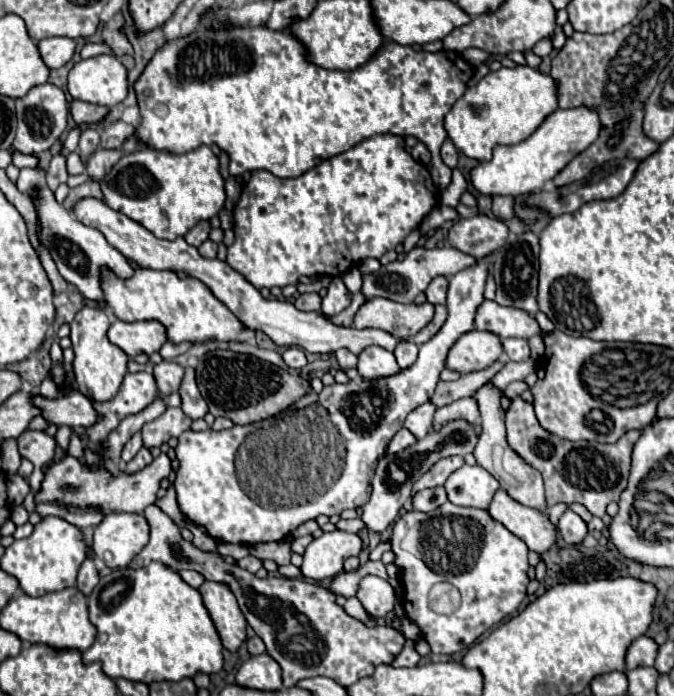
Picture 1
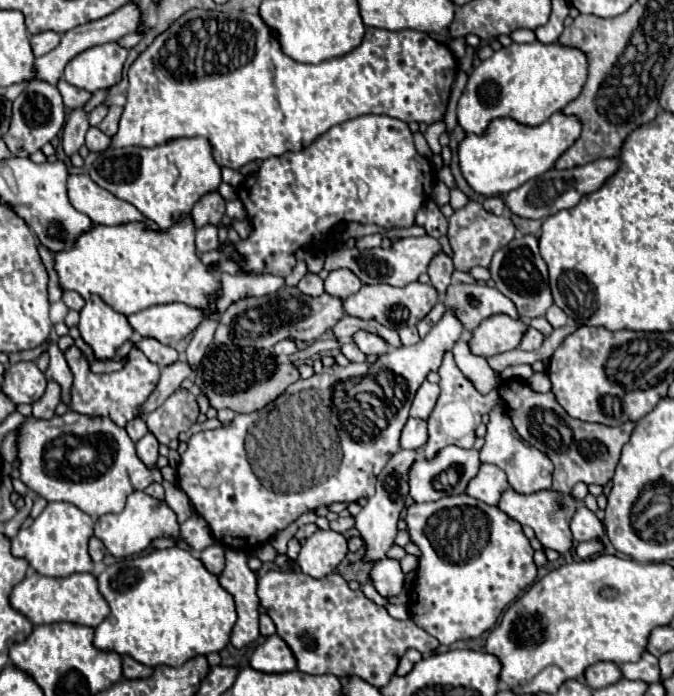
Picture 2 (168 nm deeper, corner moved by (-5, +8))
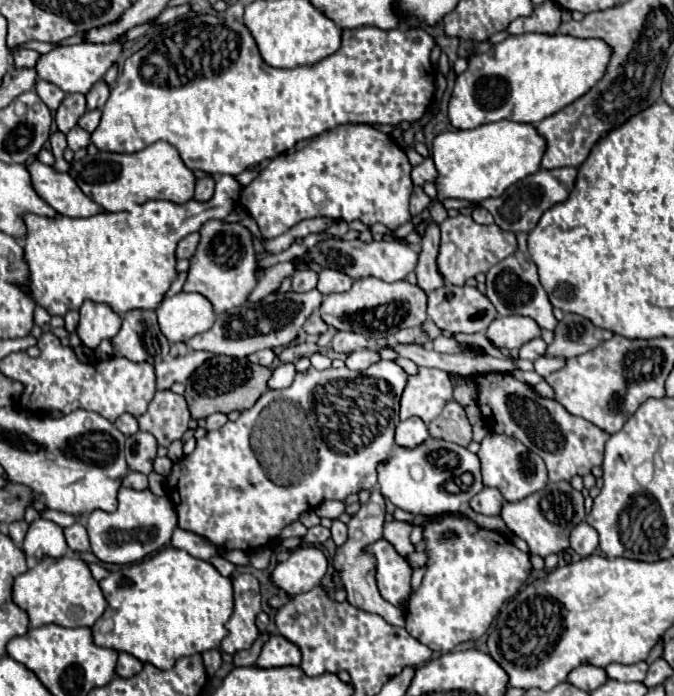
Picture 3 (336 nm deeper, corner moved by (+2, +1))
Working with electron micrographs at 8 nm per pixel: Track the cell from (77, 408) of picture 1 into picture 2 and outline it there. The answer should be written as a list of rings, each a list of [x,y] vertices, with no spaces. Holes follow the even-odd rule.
[[[35,362],[7,364],[1,392],[15,404],[33,404],[45,392],[47,380]]]

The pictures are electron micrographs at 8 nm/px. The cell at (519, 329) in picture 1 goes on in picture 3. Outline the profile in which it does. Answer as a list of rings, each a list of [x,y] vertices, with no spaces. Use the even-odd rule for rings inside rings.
[[[444,285],[428,295],[428,315],[430,319],[448,333],[478,333],[486,331],[490,321],[498,317],[496,307],[492,307],[490,299],[480,293],[476,287],[456,287],[456,285]]]

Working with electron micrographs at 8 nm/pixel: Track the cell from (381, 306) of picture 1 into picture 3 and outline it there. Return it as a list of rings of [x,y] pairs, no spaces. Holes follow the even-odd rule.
[[[366,277],[354,281],[348,293],[326,295],[320,305],[320,315],[330,327],[338,331],[358,331],[374,339],[386,339],[400,329],[420,327],[426,321],[426,293],[408,281],[386,283],[374,277]]]

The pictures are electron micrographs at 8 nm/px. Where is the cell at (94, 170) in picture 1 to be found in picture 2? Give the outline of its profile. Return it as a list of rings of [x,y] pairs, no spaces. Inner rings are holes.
[[[91,126],[85,134],[85,146],[91,150],[91,152],[101,152],[109,146],[109,136],[105,136],[99,128]]]

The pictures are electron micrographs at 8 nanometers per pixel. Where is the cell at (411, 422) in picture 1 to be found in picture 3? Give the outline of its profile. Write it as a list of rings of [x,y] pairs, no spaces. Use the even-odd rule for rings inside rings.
[[[420,367],[420,373],[408,377],[400,401],[400,421],[420,417],[426,425],[440,415],[446,399],[452,397],[452,381],[440,369]]]

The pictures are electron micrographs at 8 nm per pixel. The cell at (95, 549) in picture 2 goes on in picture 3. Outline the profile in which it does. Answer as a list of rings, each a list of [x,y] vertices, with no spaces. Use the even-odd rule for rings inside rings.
[[[74,523],[72,527],[66,527],[64,535],[66,535],[66,543],[72,551],[76,551],[76,553],[90,551],[90,541],[88,541],[86,529],[80,523]]]

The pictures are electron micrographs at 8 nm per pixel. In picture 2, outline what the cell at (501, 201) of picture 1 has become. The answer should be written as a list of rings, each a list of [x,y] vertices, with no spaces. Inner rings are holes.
[[[493,196],[493,198],[485,198],[483,208],[491,214],[503,214],[505,212],[505,202],[501,196]]]

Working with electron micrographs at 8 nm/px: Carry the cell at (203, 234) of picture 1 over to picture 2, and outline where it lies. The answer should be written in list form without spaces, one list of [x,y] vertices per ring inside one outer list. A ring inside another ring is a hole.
[[[207,192],[191,210],[195,226],[201,228],[203,224],[219,224],[225,214],[225,200],[219,192]]]

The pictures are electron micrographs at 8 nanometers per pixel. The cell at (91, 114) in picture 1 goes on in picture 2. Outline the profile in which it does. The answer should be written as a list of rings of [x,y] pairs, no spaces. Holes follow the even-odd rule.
[[[59,80],[57,82],[57,90],[59,90],[59,94],[63,98],[63,104],[67,108],[79,108],[79,104],[85,104],[91,98],[91,94],[87,90],[75,88],[75,86],[67,84],[65,80]]]

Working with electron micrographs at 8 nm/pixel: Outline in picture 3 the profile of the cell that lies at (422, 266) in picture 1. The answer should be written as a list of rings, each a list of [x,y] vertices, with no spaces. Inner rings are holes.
[[[328,239],[308,251],[308,255],[314,259],[314,263],[336,269],[346,273],[350,279],[366,279],[366,277],[376,277],[382,281],[402,281],[406,279],[408,273],[416,269],[418,263],[418,253],[402,243],[396,241],[372,241],[372,243],[362,243],[358,239],[354,241],[340,241],[340,239]]]

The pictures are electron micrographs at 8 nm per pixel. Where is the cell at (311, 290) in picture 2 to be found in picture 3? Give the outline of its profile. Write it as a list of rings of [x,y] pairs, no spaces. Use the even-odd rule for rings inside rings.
[[[298,269],[294,275],[292,275],[292,291],[294,293],[306,293],[306,291],[312,291],[316,289],[316,283],[318,283],[318,275],[312,271],[312,269]]]

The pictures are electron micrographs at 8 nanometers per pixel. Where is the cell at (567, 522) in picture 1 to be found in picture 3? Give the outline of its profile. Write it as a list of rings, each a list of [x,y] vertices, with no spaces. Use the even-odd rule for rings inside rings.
[[[586,521],[578,523],[574,529],[572,529],[572,535],[570,535],[570,547],[582,555],[582,557],[588,557],[596,551],[598,547],[598,535],[596,535],[596,529],[590,527]]]

